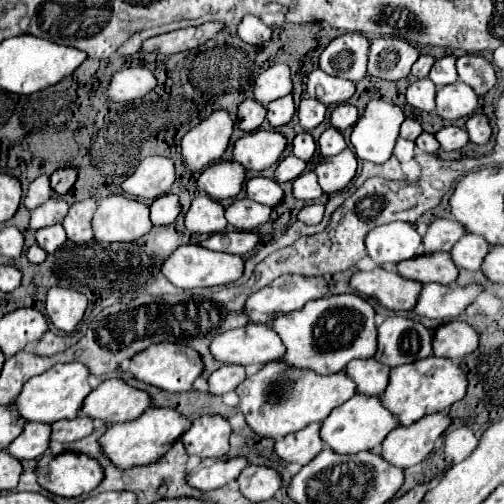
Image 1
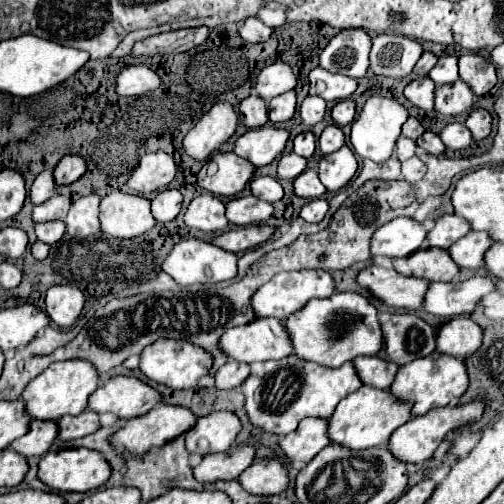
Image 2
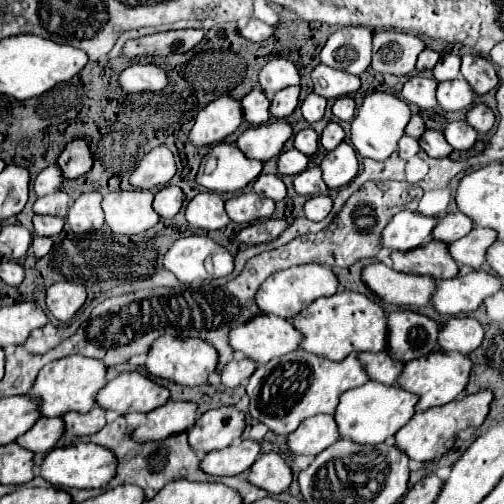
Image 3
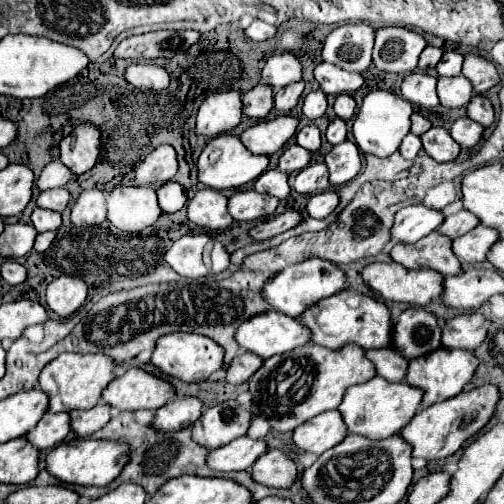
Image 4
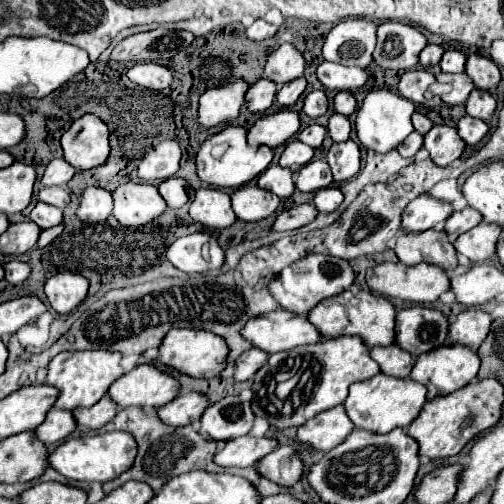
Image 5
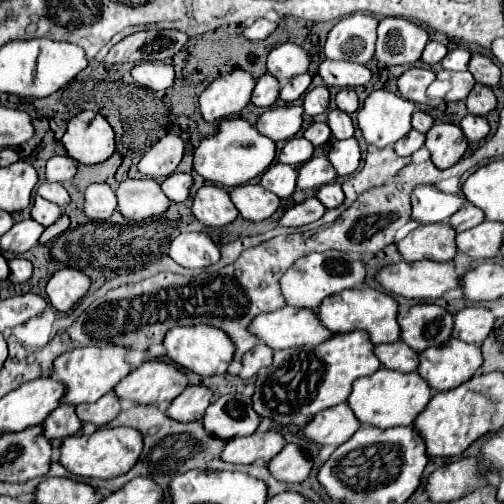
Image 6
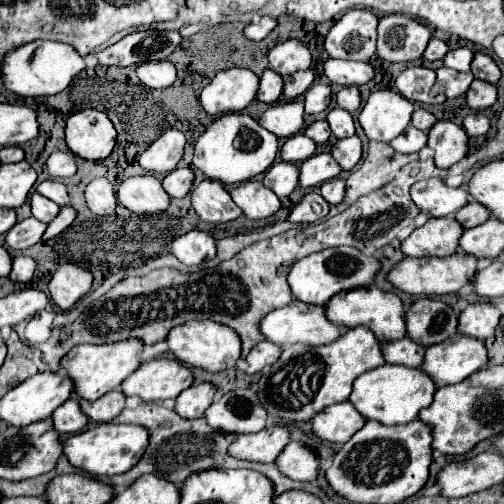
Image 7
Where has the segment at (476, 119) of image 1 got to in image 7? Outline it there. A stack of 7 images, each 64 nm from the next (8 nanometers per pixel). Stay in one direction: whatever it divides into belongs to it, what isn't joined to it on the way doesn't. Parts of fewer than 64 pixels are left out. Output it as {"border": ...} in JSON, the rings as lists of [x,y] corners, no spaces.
{"border":[[[474,80],[470,90],[466,92],[466,102],[470,110],[476,110],[476,112],[490,108],[496,102],[496,86],[482,80]]]}

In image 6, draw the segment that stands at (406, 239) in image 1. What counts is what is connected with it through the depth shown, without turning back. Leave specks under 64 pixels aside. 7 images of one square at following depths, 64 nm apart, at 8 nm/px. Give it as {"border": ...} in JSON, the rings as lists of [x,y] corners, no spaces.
{"border":[[[420,186],[412,192],[412,214],[410,220],[420,224],[446,222],[456,210],[462,208],[462,194],[444,194],[434,186]]]}

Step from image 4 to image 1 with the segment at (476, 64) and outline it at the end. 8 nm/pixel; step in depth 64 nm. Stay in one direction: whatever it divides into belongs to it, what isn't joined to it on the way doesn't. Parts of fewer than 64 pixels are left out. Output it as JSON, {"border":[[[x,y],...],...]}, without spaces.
{"border":[[[464,54],[456,60],[458,76],[466,82],[478,96],[486,94],[496,84],[496,74],[492,64],[478,54]]]}

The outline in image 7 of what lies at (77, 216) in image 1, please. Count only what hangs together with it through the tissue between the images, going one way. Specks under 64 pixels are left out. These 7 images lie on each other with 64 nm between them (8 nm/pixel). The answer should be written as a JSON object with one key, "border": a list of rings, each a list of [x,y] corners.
{"border":[[[96,178],[86,188],[86,204],[96,216],[110,216],[116,208],[116,192],[106,178]]]}

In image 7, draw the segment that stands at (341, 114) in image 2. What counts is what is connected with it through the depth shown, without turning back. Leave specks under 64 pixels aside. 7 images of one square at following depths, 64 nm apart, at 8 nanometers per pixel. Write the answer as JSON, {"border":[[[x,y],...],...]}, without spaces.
{"border":[[[342,88],[338,92],[338,106],[348,110],[350,114],[354,114],[358,108],[360,108],[360,92],[358,88]]]}

